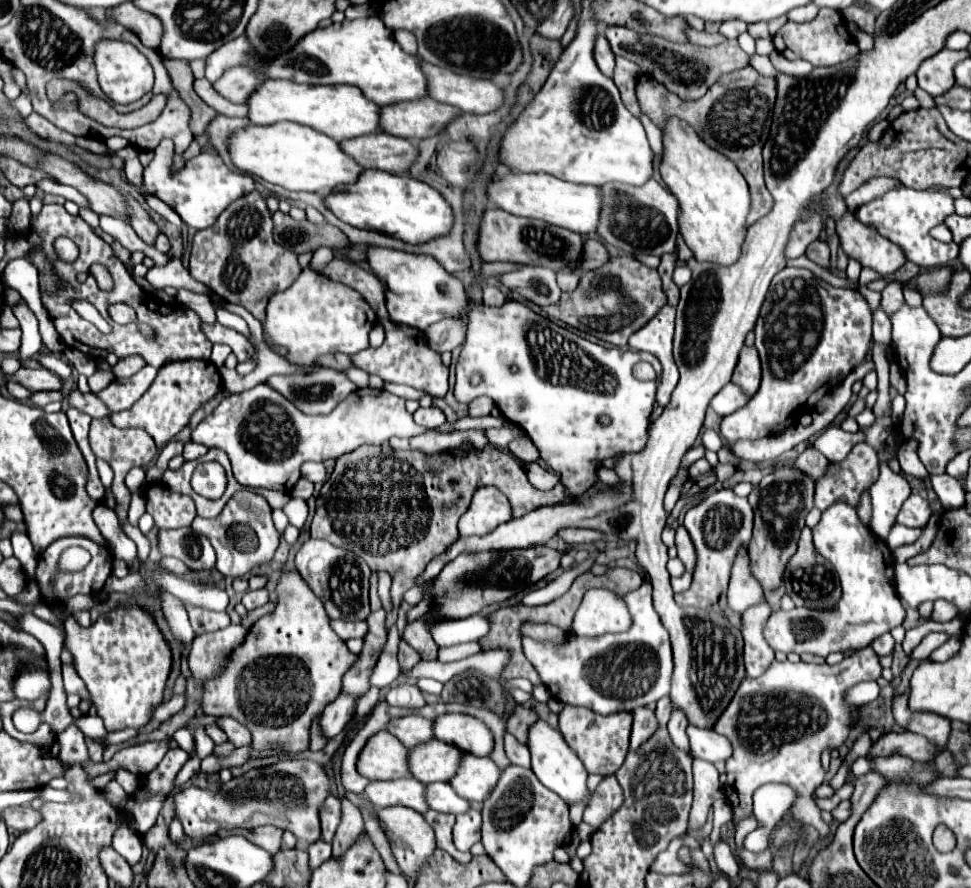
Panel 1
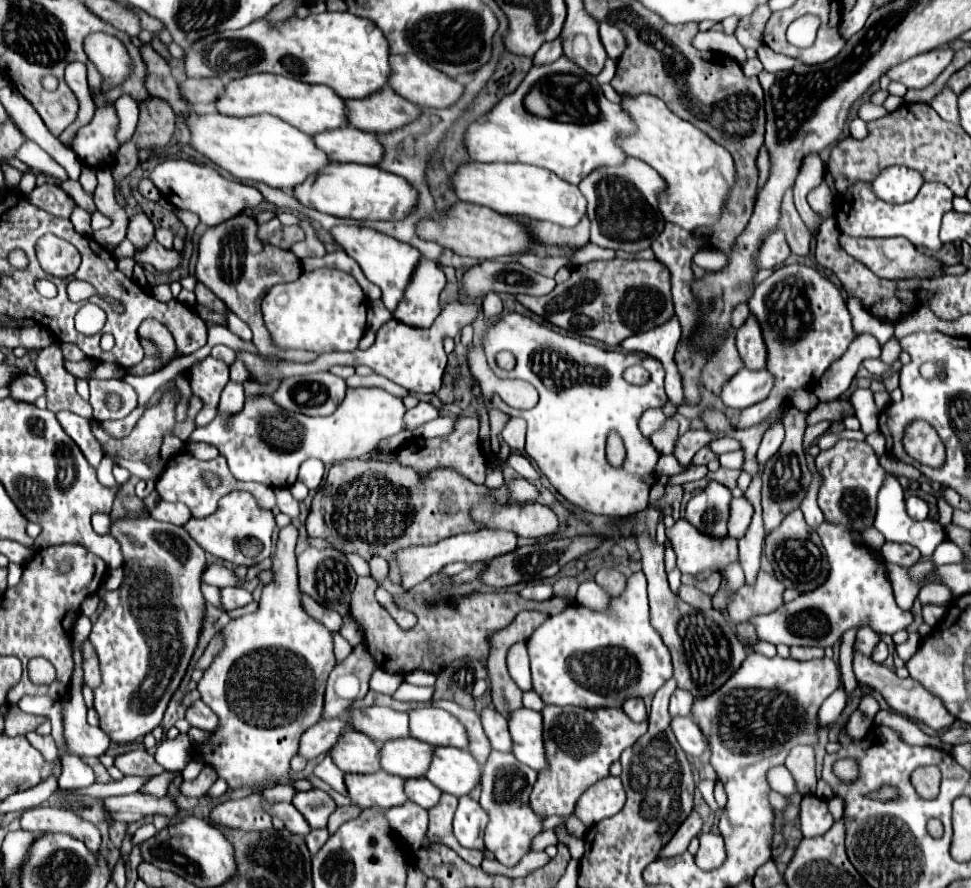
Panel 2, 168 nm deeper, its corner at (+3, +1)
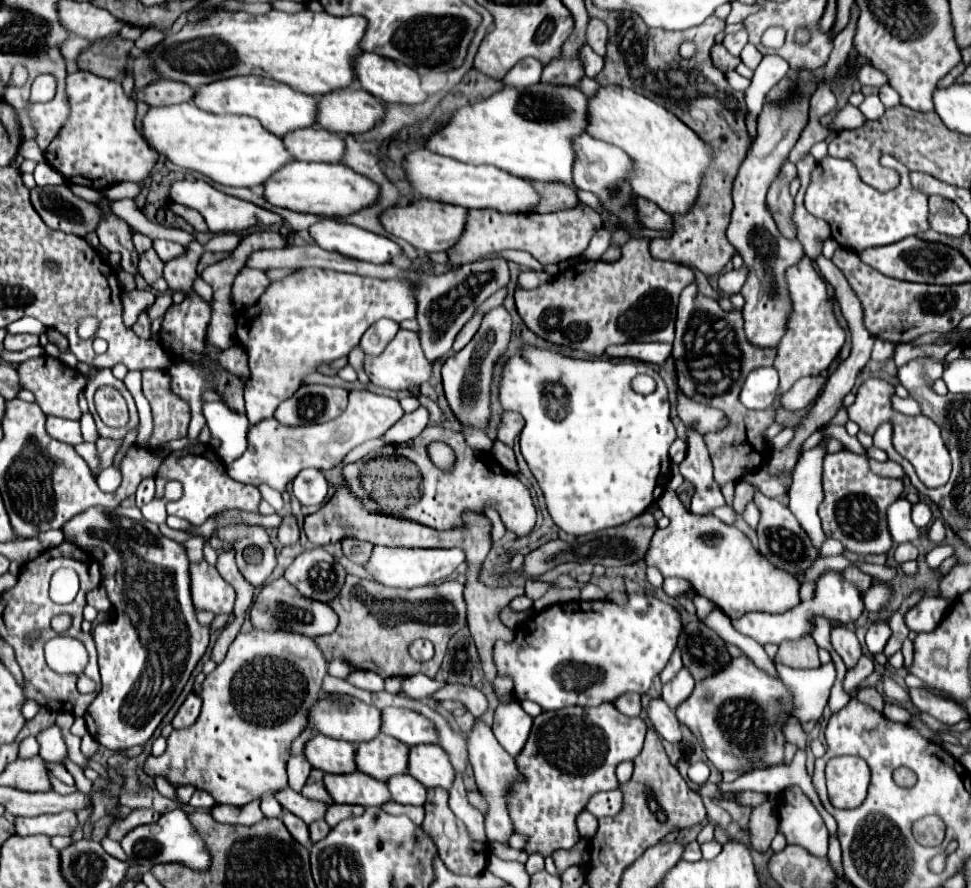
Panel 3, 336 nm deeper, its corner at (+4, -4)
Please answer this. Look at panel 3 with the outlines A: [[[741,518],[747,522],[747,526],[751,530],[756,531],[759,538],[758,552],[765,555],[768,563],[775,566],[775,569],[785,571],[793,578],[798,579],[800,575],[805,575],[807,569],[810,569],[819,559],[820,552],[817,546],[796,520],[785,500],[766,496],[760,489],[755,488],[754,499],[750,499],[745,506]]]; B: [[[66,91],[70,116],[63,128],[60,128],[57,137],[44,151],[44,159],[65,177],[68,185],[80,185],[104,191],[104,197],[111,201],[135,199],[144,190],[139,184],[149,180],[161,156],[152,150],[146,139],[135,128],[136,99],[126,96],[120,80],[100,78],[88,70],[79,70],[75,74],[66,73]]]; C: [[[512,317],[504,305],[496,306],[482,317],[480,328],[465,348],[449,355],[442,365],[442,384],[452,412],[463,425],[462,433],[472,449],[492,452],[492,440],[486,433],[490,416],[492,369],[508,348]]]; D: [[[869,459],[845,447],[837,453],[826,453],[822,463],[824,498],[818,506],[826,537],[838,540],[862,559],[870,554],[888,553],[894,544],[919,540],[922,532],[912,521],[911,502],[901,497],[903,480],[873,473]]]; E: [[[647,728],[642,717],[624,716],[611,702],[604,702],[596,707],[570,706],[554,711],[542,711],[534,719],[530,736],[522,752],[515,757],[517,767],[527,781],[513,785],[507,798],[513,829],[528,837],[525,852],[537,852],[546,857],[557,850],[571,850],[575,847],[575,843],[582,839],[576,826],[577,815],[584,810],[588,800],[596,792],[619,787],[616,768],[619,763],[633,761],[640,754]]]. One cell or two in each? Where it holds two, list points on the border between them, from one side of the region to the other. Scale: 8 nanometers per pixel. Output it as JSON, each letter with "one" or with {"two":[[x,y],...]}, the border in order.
{"A":{"two":[[754,498],[754,502],[759,510],[759,521],[756,531]]},"B":{"two":[[139,183],[123,180],[112,183],[104,191]]},"C":"one","D":{"two":[[900,497],[897,497],[886,508],[887,528],[890,538],[894,543]]},"E":"one"}

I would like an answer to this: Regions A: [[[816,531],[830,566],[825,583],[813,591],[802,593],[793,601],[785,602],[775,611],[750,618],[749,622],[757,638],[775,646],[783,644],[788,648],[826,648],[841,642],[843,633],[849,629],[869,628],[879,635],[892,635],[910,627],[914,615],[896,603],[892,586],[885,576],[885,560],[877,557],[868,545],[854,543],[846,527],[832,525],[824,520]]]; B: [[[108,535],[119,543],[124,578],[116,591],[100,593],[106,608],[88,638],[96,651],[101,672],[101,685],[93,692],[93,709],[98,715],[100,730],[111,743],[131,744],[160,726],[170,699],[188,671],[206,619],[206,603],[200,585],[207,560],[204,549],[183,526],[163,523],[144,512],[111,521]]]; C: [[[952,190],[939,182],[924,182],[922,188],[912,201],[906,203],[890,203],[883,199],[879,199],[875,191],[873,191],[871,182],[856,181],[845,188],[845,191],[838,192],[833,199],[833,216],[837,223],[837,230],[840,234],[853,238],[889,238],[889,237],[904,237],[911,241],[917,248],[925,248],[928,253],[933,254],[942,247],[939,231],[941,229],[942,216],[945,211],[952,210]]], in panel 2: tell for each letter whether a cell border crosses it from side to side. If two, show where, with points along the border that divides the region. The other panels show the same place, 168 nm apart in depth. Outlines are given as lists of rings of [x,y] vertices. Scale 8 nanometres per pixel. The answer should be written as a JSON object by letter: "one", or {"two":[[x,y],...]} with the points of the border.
{"A":"one","B":"one","C":"one"}

